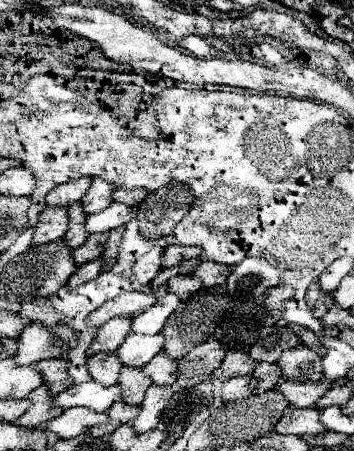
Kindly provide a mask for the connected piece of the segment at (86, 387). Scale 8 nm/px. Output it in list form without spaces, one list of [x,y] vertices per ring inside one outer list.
[[[85,381],[81,385],[73,385],[73,387],[65,389],[63,393],[55,395],[51,399],[51,405],[61,407],[61,409],[87,407],[91,411],[103,413],[117,399],[119,399],[119,387],[117,385],[103,387],[103,385],[97,385],[95,381]]]

